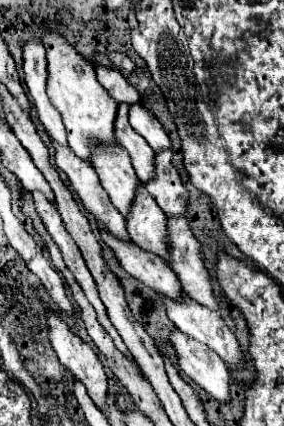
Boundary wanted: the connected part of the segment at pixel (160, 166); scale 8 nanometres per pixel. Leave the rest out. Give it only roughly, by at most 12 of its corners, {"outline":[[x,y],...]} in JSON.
{"outline":[[170,151],[156,155],[146,191],[168,217],[186,217],[190,195]]}

